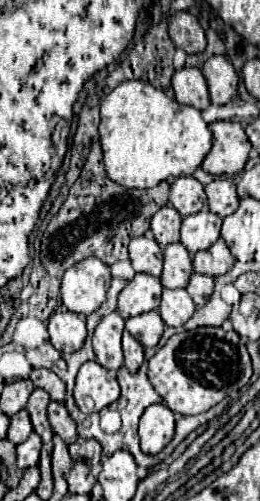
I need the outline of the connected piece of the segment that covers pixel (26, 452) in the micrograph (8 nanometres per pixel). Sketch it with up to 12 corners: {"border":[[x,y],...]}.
{"border":[[36,433],[16,447],[18,469],[36,465],[42,447]]}

